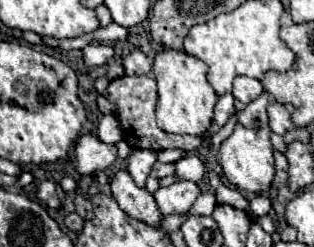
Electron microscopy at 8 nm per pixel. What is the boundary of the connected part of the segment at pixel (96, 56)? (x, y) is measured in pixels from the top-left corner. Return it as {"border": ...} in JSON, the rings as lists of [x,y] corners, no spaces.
{"border":[[[88,44],[82,48],[82,54],[84,54],[86,66],[102,66],[114,56],[114,50],[110,46],[104,46],[104,44],[98,44],[98,46]]]}

